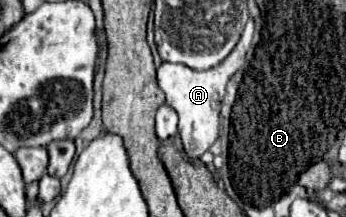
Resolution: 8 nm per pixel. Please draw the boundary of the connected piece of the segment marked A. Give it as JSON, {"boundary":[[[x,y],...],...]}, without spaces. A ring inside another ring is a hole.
{"boundary":[[[247,22],[245,30],[241,34],[241,40],[233,48],[233,52],[215,68],[197,72],[197,70],[185,68],[185,64],[173,64],[173,62],[163,62],[157,68],[157,80],[159,80],[161,90],[167,96],[167,104],[173,106],[177,110],[177,114],[179,114],[179,134],[181,134],[181,140],[183,140],[185,154],[189,158],[199,158],[217,140],[217,134],[219,134],[219,110],[221,110],[221,100],[225,96],[225,86],[227,86],[229,78],[243,64],[245,52],[247,52],[247,48],[251,44],[251,36],[253,36],[253,22]]]}

